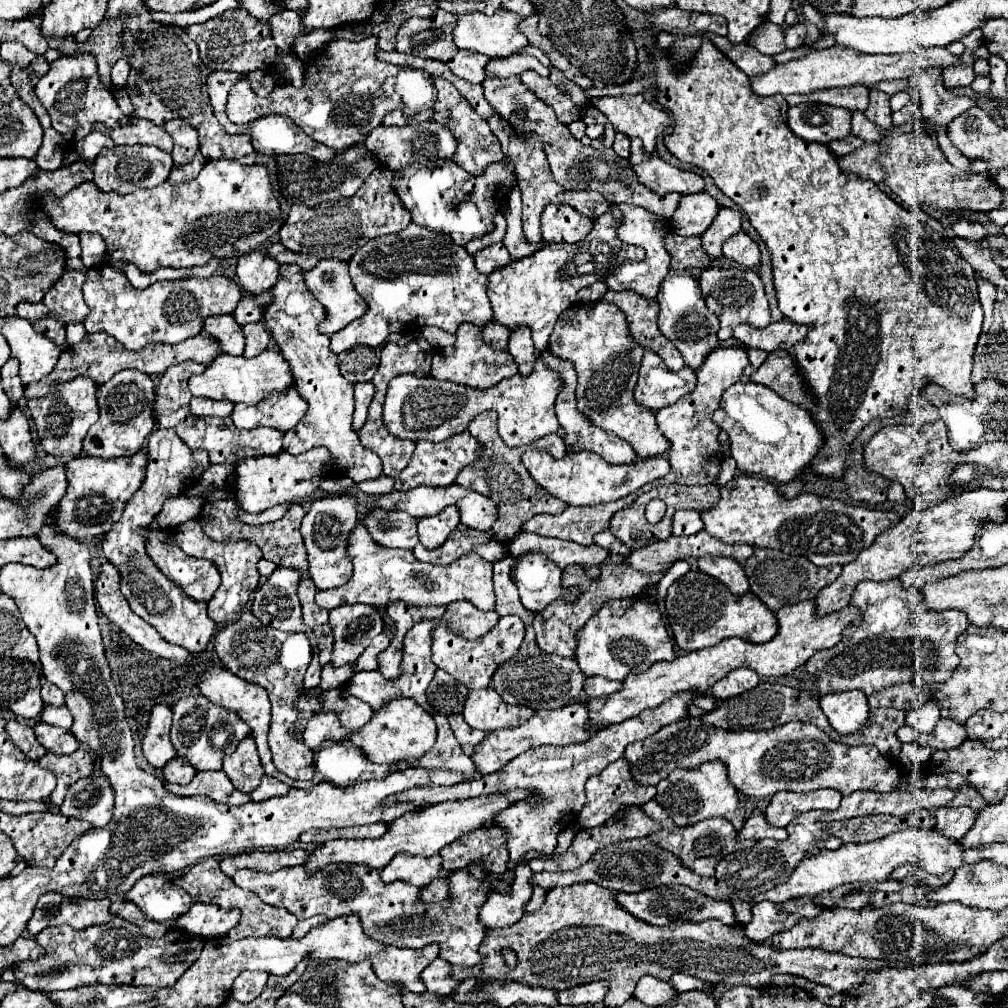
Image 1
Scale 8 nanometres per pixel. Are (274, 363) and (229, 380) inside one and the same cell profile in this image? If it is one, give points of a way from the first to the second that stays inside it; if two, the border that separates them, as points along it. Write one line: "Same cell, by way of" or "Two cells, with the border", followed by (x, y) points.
Same cell, by way of (251, 376)

